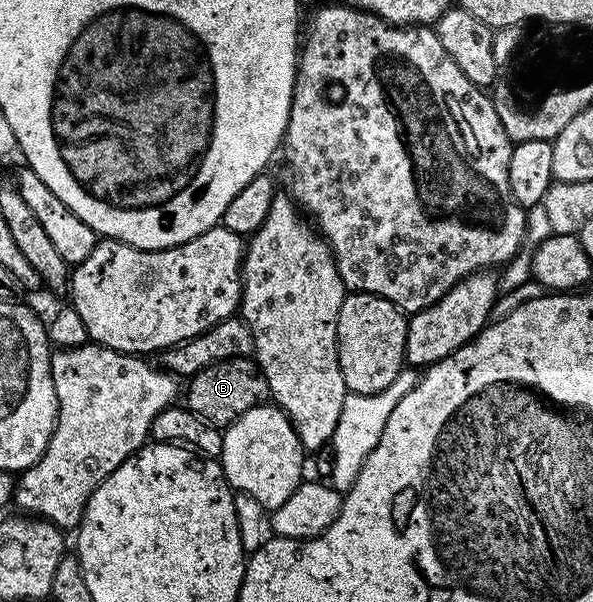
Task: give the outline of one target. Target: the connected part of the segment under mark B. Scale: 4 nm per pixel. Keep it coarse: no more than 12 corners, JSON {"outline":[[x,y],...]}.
{"outline":[[254,358],[190,376],[187,410],[230,427],[264,406],[269,381]]}

